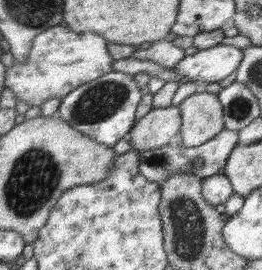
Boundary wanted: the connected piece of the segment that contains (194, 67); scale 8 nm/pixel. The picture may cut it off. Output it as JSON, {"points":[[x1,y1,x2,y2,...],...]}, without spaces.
{"points":[[220,43,185,56,173,69,190,82,204,87,230,76,239,67,242,57,242,49]]}

